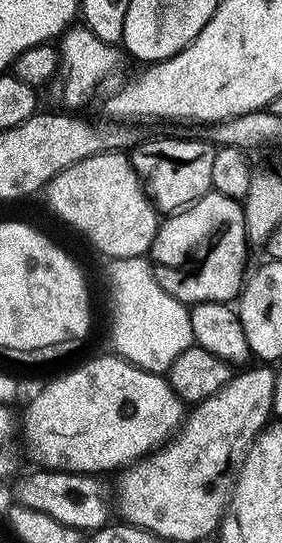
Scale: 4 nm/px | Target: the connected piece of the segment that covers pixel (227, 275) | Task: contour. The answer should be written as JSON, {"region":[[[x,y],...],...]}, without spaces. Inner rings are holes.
{"region":[[[210,192],[166,218],[169,219],[158,225],[151,251],[152,261],[162,266],[156,271],[157,283],[171,297],[186,304],[232,303],[243,289],[247,277],[245,257],[251,251],[244,205],[226,194]]]}

